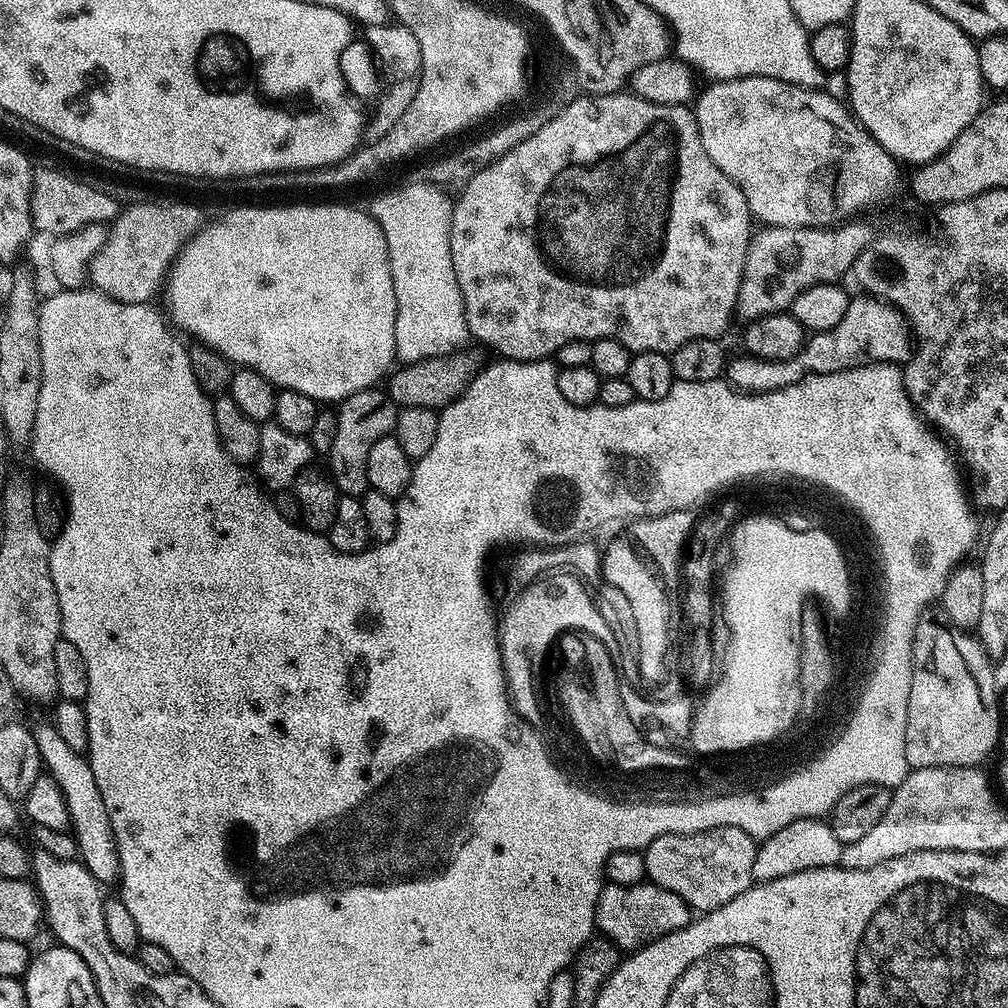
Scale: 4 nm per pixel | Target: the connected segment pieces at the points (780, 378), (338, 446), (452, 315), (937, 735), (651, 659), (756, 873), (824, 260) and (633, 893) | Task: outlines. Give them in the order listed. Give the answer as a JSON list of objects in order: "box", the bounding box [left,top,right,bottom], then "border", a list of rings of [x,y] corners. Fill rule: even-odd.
[{"box":[726,294,914,392],"border":[[[867,294],[853,295],[846,306],[846,315],[834,330],[811,333],[804,341],[804,348],[786,363],[757,360],[754,356],[740,354],[726,368],[726,379],[733,388],[744,392],[773,392],[778,388],[798,382],[806,374],[834,374],[855,368],[864,361],[903,366],[912,358],[914,332],[907,318],[893,304],[883,298]]]},{"box":[326,386,398,498],"border":[[[380,386],[355,392],[339,401],[336,412],[338,434],[334,437],[334,446],[326,454],[326,460],[328,460],[326,468],[336,484],[336,491],[341,496],[360,498],[369,491],[366,462],[370,458],[370,450],[374,442],[378,442],[378,438],[395,433],[397,411],[398,406]]]},{"box":[370,182,469,364],"border":[[[409,182],[402,183],[401,188],[396,188],[393,192],[384,192],[370,207],[370,214],[378,222],[382,234],[386,238],[388,247],[388,261],[390,262],[390,274],[394,278],[394,298],[396,299],[396,325],[394,326],[394,342],[396,343],[396,360],[404,364],[416,364],[420,360],[429,360],[446,356],[450,352],[461,351],[465,347],[464,343],[469,343],[468,323],[466,322],[466,310],[462,302],[462,290],[458,290],[458,278],[454,274],[454,262],[450,258],[450,226],[452,225],[453,201],[448,200],[448,196],[443,187],[434,185],[418,185]]]},{"box":[906,619,1000,770],"border":[[[920,619],[912,639],[910,702],[906,710],[906,762],[912,770],[983,765],[983,760],[995,750],[996,739],[1000,736],[1000,708],[996,705],[993,661],[984,653],[984,648],[975,635],[944,622],[935,624],[928,619]]]},{"box":[600,540,670,684],"border":[[[612,540],[601,551],[600,573],[601,579],[611,589],[624,594],[628,618],[632,625],[632,632],[638,644],[639,671],[643,681],[650,684],[659,683],[664,674],[666,662],[664,660],[668,652],[670,634],[668,624],[670,622],[670,604],[665,592],[656,582],[657,577],[641,556],[637,547],[629,540]]]},{"box":[753,819,841,884],"border":[[[827,819],[795,820],[790,822],[790,826],[782,826],[778,834],[770,834],[765,840],[759,841],[754,854],[753,881],[765,884],[786,878],[790,874],[798,874],[802,870],[835,868],[840,862],[841,847],[838,838],[834,838],[834,830]]]},{"box":[735,221,874,322],"border":[[[859,221],[831,228],[761,227],[753,231],[736,298],[735,315],[751,322],[775,312],[787,312],[794,298],[810,286],[834,284],[853,271],[857,259],[868,248],[874,236]]]},{"box":[596,882,693,954],"border":[[[651,882],[634,886],[605,883],[596,903],[596,928],[599,935],[628,954],[638,948],[645,948],[650,942],[674,930],[682,930],[693,918],[688,903],[678,898],[678,894]]]}]

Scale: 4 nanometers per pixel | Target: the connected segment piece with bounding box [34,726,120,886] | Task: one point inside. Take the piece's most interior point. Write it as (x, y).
(96, 842)

